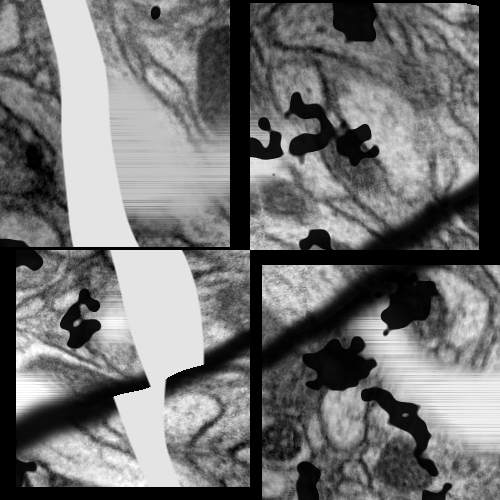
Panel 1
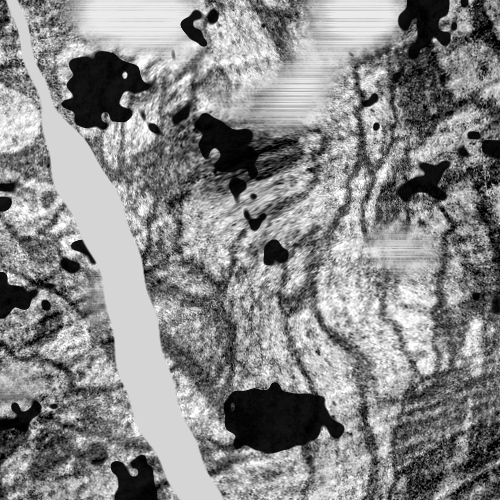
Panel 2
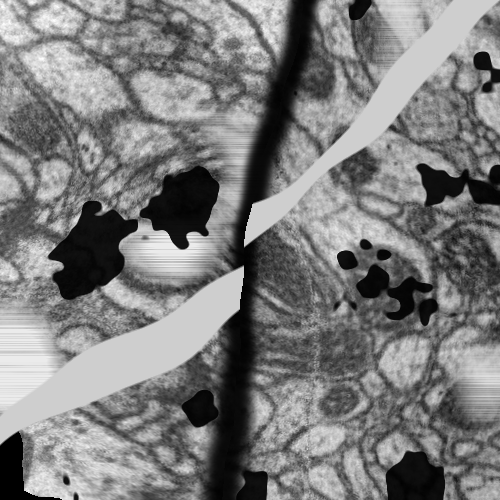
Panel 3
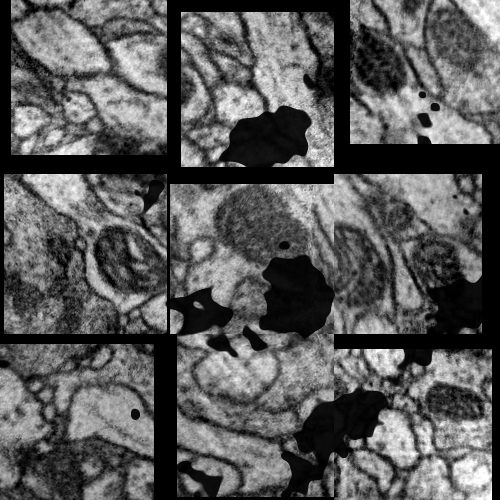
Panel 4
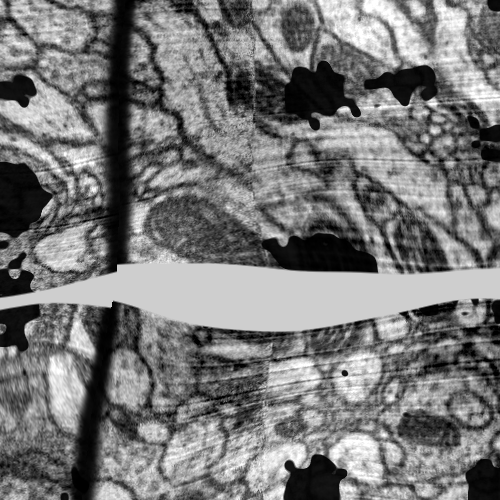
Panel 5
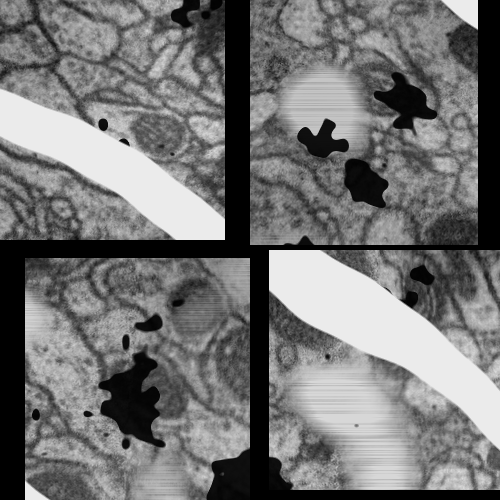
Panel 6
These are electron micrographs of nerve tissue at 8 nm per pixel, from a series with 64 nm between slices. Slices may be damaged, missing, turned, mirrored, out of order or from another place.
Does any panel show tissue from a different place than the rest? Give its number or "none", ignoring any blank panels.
2

